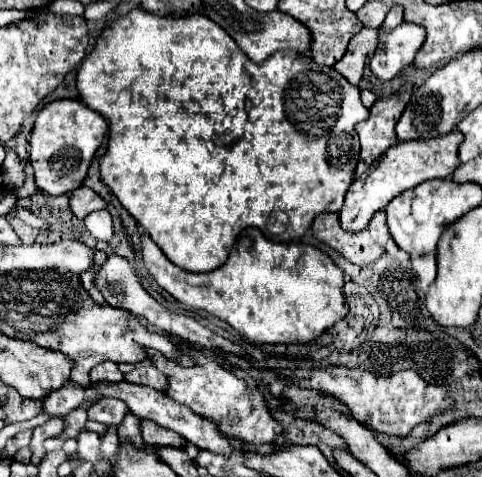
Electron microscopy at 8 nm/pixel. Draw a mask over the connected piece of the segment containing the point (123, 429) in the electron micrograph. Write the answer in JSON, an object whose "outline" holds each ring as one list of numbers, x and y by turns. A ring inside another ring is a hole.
{"outline":[[128,413,128,415,124,417,124,421,120,423,120,427,118,427,118,437,120,437,120,439,130,439,130,443,132,443,136,449,144,449,144,447,146,447,144,441,142,441,142,437,140,437,140,419,138,419,136,415,132,415,132,413]]}

